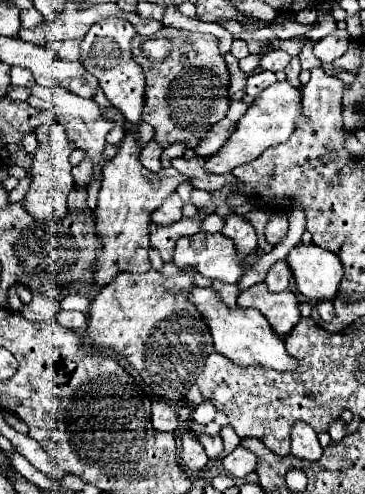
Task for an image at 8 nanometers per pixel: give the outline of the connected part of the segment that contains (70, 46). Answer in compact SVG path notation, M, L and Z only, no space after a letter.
M65 40L55 41L55 54L59 59L67 61L79 61L80 55L80 41Z

